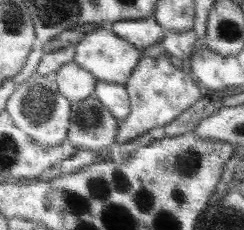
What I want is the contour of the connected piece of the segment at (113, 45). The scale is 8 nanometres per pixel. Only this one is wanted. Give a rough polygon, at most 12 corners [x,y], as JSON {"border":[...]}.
{"border":[[106,26],[85,35],[73,62],[97,80],[125,84],[138,45]]}

